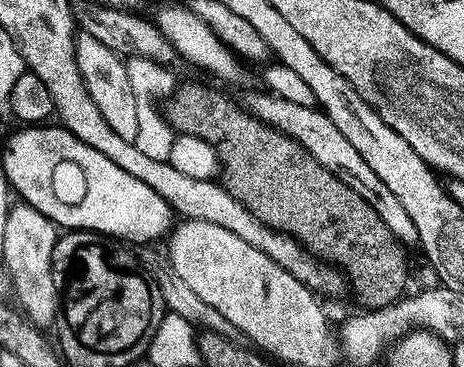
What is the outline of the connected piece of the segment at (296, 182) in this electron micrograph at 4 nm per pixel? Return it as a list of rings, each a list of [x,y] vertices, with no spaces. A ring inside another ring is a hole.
[[[180,84],[173,99],[168,100],[166,105],[166,119],[176,134],[188,133],[197,139],[205,139],[205,143],[215,148],[221,166],[222,184],[226,185],[233,199],[253,211],[253,215],[257,215],[261,223],[273,227],[278,233],[288,233],[290,237],[300,241],[314,257],[334,265],[349,282],[349,289],[359,296],[360,303],[367,305],[363,307],[371,311],[384,309],[387,305],[395,304],[408,292],[408,250],[390,233],[377,211],[337,175],[317,163],[301,143],[273,126],[266,125],[262,119],[247,112],[238,100],[230,101],[225,94],[218,93],[207,85]]]

